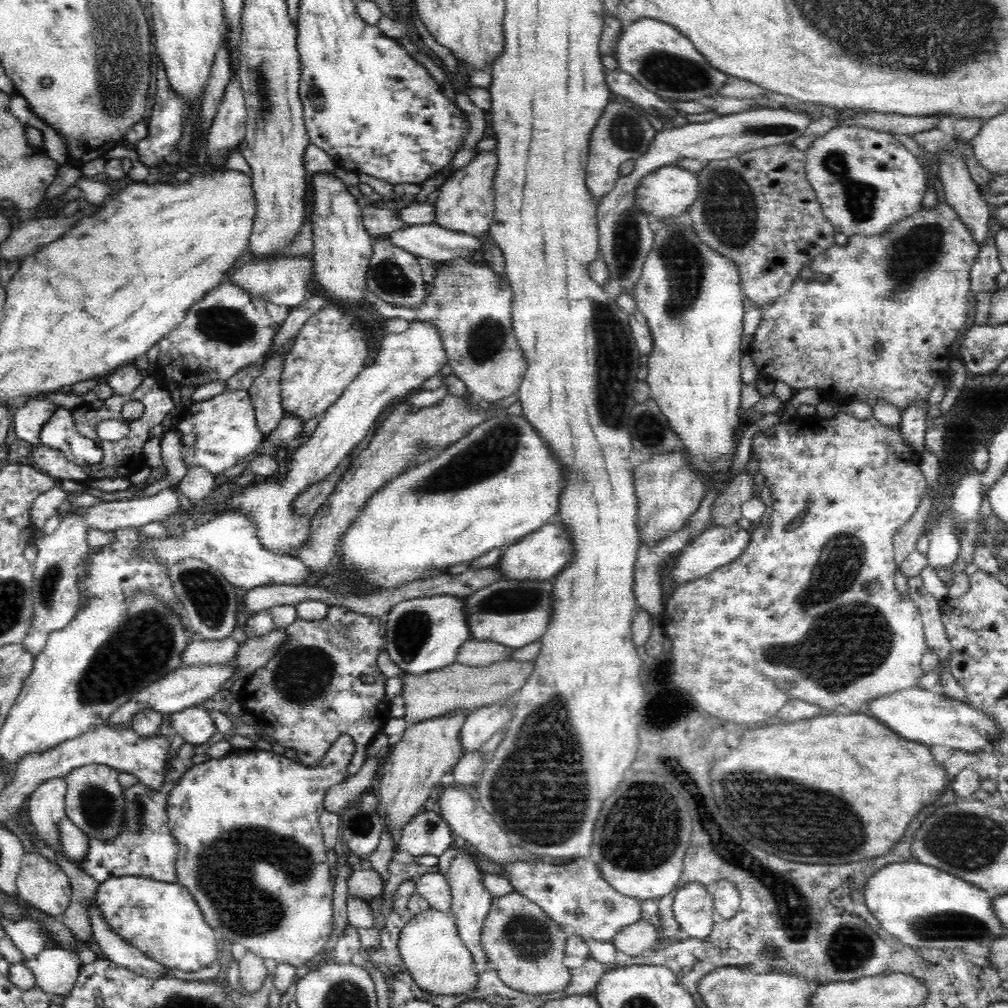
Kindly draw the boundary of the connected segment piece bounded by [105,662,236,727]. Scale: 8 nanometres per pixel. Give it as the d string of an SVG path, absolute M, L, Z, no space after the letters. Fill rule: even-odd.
M232 662L222 664L196 664L196 666L184 666L167 674L163 679L157 680L140 690L126 704L115 710L105 721L108 725L123 725L130 727L134 714L142 709L157 710L163 714L173 713L193 707L201 703L206 697L212 696L220 687L232 678L236 668Z

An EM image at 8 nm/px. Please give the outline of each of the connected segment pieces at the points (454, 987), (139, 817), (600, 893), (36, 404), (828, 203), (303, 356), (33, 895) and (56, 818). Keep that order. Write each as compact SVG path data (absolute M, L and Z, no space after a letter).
M430 908L413 916L400 932L398 951L406 971L410 971L412 979L424 991L455 995L472 990L478 983L479 976L472 968L475 960L460 938L456 919L450 912Z
M185 742L178 752L169 752L169 755L176 756L168 756L164 764L164 785L161 788L150 788L140 780L137 780L137 784L132 784L131 788L124 788L124 824L120 824L122 832L108 840L96 836L88 838L88 852L82 862L77 862L86 876L92 877L98 883L127 875L176 882L178 848L167 825L168 796L180 782L179 778L194 766L192 759L196 756L196 746Z
M532 855L530 860L514 860L502 864L504 875L513 892L528 897L540 905L560 928L572 928L572 932L589 940L611 942L614 936L628 925L640 921L641 900L620 894L604 880L598 868L589 860L552 859Z
M36 399L17 408L13 420L16 436L36 447L40 445L40 431L58 407L62 406L46 399Z
M838 126L817 138L806 152L806 178L817 194L824 215L835 230L848 237L882 235L899 220L922 210L922 198L929 188L924 169L904 143L894 135L860 126Z
M331 301L328 307L309 318L294 339L293 346L284 356L281 405L285 414L308 422L312 418L320 418L364 370L370 336L358 318Z
M34 851L27 852L22 860L16 888L19 898L56 918L66 912L73 893L68 876Z
M65 777L48 779L40 784L28 800L28 816L36 832L50 850L68 858L58 841L58 828L65 813L67 783Z

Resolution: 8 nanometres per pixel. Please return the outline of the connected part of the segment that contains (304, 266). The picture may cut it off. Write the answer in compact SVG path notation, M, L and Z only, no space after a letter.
M311 254L276 259L252 260L241 268L230 268L226 274L226 282L232 283L238 288L244 288L252 297L260 297L270 304L278 304L281 307L299 307L306 301L308 283L315 274L314 262Z

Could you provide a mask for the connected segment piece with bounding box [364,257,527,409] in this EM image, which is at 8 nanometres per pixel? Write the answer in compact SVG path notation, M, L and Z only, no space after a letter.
M458 257L457 260L444 262L440 266L440 274L434 282L434 292L430 292L430 296L426 296L424 305L421 305L420 309L387 304L368 288L364 294L364 299L374 305L376 316L383 316L386 320L400 318L408 321L408 323L434 324L437 327L436 330L440 331L440 340L444 343L447 363L450 364L452 375L458 377L468 389L468 396L464 396L463 399L467 400L467 404L471 404L471 408L486 409L491 408L491 404L496 400L517 395L527 368L524 351L521 349L518 340L515 339L513 332L512 295L508 278L496 274L490 264L472 262L472 260L464 260L464 257Z

